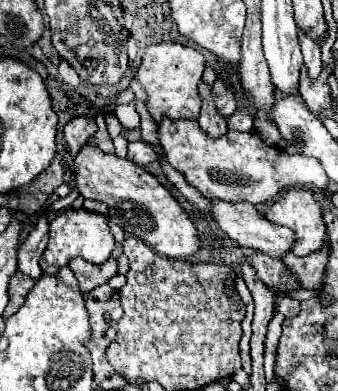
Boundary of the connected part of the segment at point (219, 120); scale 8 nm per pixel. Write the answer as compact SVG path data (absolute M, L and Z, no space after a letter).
M200 83L198 85L198 91L202 95L202 111L200 111L200 117L198 117L198 123L200 127L210 135L210 137L220 137L228 131L228 123L226 119L218 113L216 105L214 105L214 97L212 97L212 85L208 83Z

